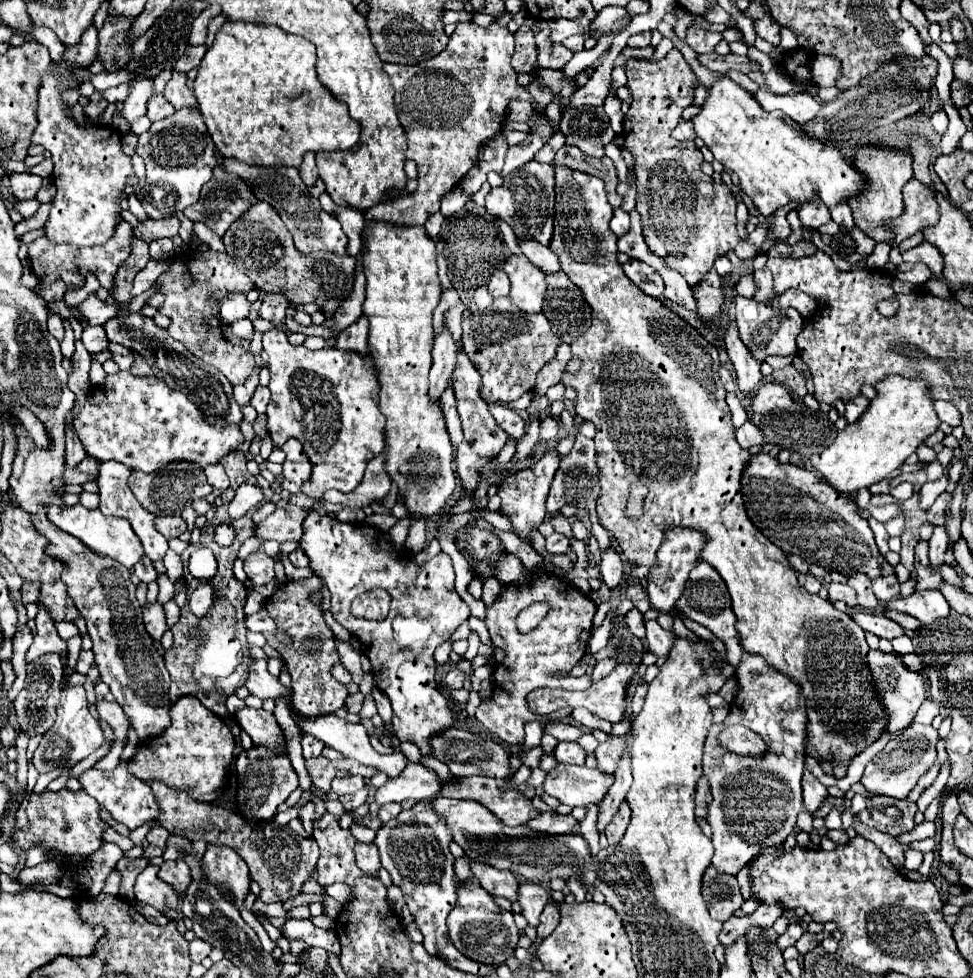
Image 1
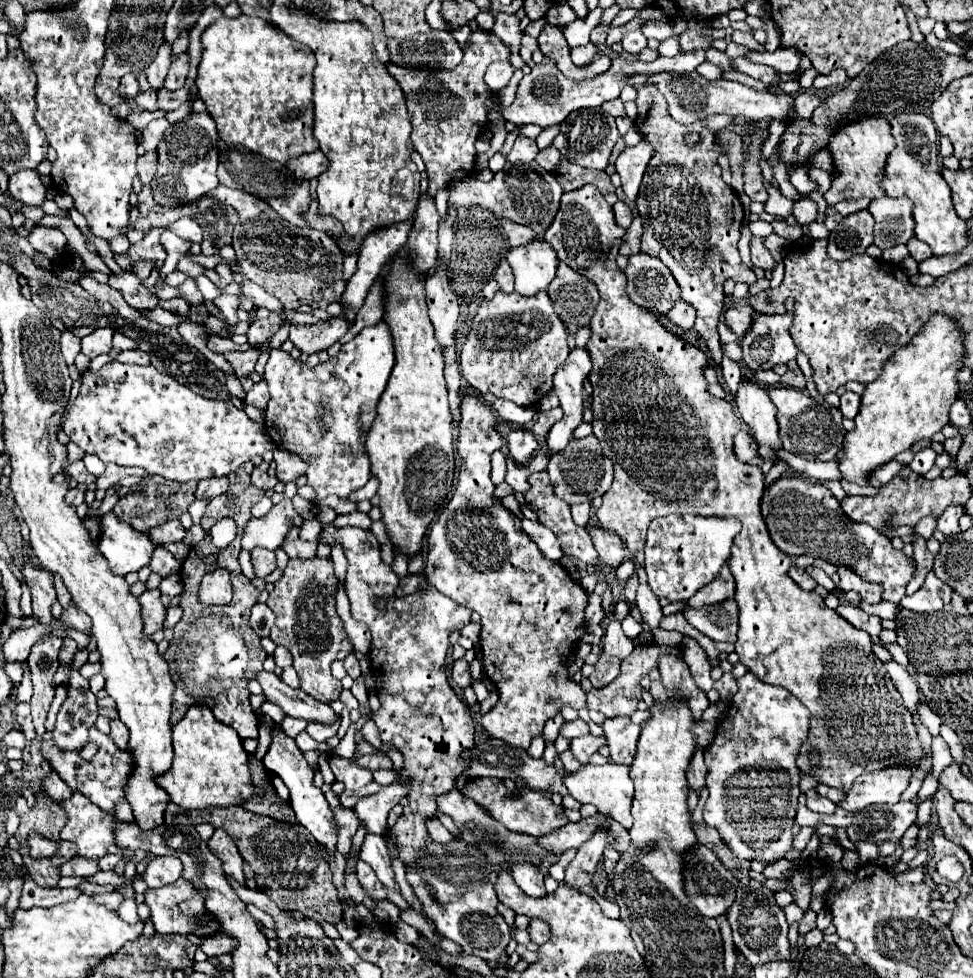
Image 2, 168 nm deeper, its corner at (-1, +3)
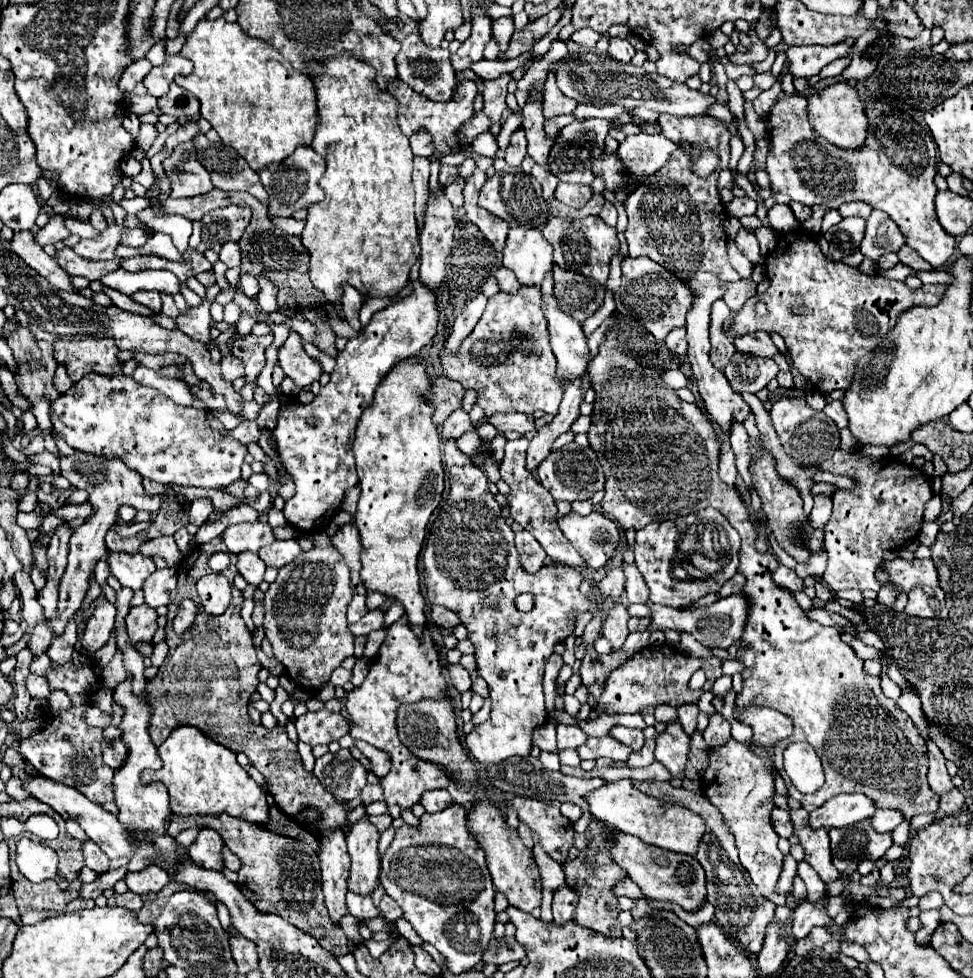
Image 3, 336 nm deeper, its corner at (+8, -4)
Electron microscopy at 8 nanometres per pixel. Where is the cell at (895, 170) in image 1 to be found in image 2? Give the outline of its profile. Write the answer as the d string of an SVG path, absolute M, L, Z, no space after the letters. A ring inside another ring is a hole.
M884 116L874 118L860 118L860 122L850 122L850 126L844 126L842 130L836 130L830 152L834 156L834 164L838 168L838 176L834 178L830 190L824 194L824 200L828 206L836 206L836 202L846 198L882 198L884 190L878 186L884 178L884 164L894 150L894 138L890 134L890 124Z

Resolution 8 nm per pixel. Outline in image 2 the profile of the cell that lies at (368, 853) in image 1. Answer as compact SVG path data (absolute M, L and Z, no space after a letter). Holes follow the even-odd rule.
M358 860L358 864L356 864L356 876L358 876L360 886L362 886L366 892L376 890L376 888L382 888L382 884L378 882L378 878L376 878L374 870L370 868L370 864L366 864L366 862L362 862L362 860Z

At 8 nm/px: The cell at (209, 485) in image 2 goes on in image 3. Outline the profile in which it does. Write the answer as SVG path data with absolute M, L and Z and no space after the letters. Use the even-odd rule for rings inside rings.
M209 497L193 499L193 501L191 501L189 521L191 521L193 525L201 527L201 525L207 521L207 517L209 517L209 513L211 513L211 511L213 511L213 503L211 503L211 499L209 499Z

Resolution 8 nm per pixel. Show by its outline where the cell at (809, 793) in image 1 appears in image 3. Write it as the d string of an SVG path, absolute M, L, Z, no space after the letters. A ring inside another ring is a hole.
M797 809L791 811L791 819L795 825L795 835L801 839L799 843L805 849L805 861L819 873L825 881L837 881L839 871L835 869L831 861L831 849L829 849L829 835L823 827L813 829L807 821L807 811Z

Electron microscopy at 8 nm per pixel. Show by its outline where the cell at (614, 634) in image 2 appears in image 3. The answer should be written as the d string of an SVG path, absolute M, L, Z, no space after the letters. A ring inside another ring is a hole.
M623 603L615 605L615 607L605 615L605 621L603 621L603 637L605 637L607 641L611 641L613 651L621 649L623 641L625 641L627 635L629 635L627 621L629 621L629 613L627 613L627 607L625 607Z

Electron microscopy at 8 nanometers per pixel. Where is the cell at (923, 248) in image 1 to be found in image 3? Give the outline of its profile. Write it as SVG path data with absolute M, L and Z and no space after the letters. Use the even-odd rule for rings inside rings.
M903 245L901 249L899 249L899 259L901 259L901 263L905 263L905 265L909 265L911 269L921 269L921 271L933 271L933 267L927 263L927 261L923 261L919 255L917 255L917 251L913 251L909 245Z

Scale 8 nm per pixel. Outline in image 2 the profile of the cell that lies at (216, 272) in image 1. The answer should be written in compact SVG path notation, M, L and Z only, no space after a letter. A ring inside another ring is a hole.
M250 348L246 352L228 351L224 353L225 359L236 370L236 376L238 378L248 376L254 370L254 366L258 362L258 356L260 356L260 350L258 348Z

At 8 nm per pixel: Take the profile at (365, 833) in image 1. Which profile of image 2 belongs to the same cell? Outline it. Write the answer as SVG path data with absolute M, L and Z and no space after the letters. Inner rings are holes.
M368 834L368 836L364 838L360 858L374 868L378 880L380 880L386 888L390 888L390 890L394 890L394 892L400 894L400 888L398 888L398 884L396 884L396 880L394 880L394 870L392 870L392 864L390 864L388 846L386 846L386 840L384 840L382 836Z

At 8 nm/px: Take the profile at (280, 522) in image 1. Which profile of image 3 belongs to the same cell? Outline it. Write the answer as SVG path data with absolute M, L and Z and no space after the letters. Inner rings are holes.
M239 523L223 531L223 541L231 553L239 555L243 551L259 551L263 545L273 543L275 533L269 523Z

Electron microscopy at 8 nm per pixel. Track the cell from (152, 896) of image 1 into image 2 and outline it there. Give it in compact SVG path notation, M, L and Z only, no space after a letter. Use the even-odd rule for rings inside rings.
M178 878L174 884L168 884L168 886L148 890L144 904L150 908L152 924L160 934L180 934L180 936L196 934L198 938L208 938L222 932L222 928L218 926L218 920L206 910L204 898L184 878Z

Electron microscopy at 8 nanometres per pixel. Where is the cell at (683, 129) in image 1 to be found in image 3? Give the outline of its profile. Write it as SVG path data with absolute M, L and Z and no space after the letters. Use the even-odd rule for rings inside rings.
M595 51L587 53L569 53L565 61L557 67L557 85L567 95L577 99L579 103L607 105L617 103L627 109L647 107L657 113L671 113L675 117L697 117L705 115L711 105L717 103L717 97L709 93L701 93L689 89L685 83L667 79L659 73L647 73L643 67L635 67L631 63L613 61L609 55L599 55Z

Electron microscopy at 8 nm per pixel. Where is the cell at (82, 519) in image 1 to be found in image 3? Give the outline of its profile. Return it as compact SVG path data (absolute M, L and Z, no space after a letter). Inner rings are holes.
M109 551L107 553L107 565L113 577L119 579L119 583L123 587L131 587L131 589L141 589L145 577L149 577L149 573L153 573L155 563L151 557L145 557L141 553L119 553L119 551Z

